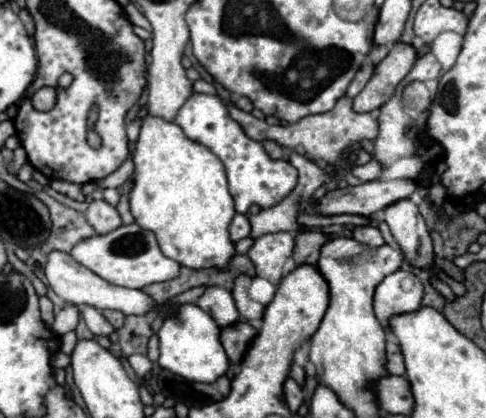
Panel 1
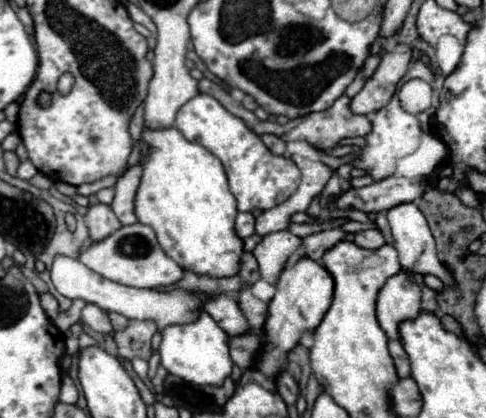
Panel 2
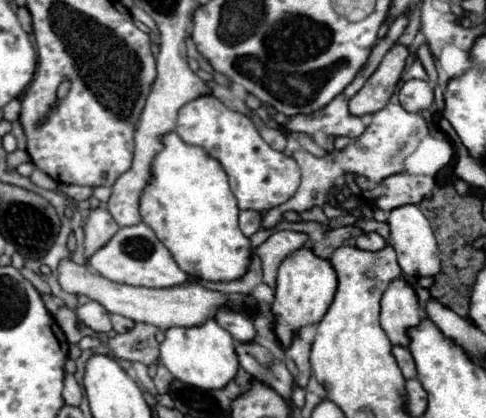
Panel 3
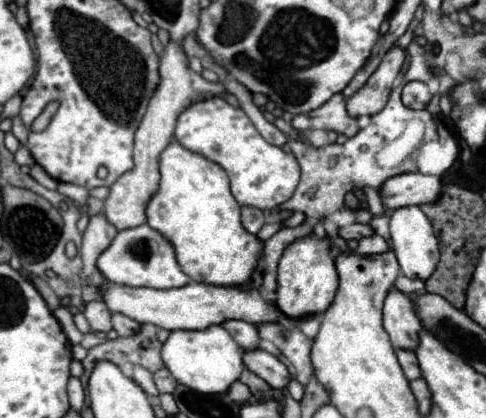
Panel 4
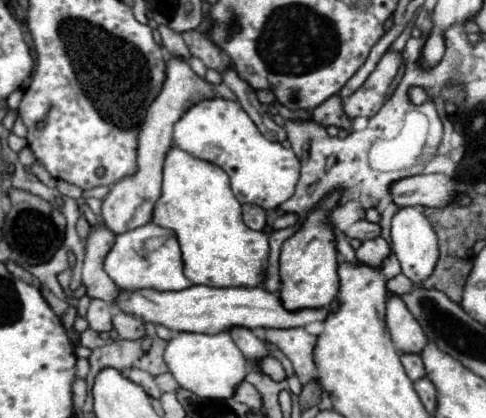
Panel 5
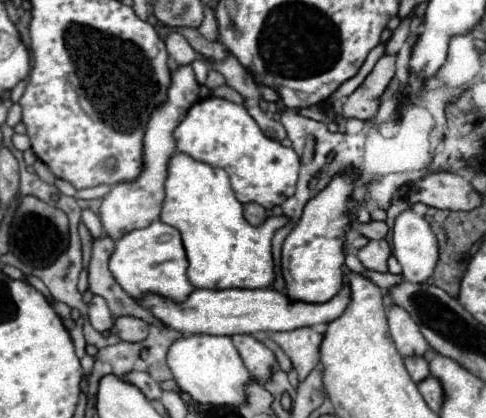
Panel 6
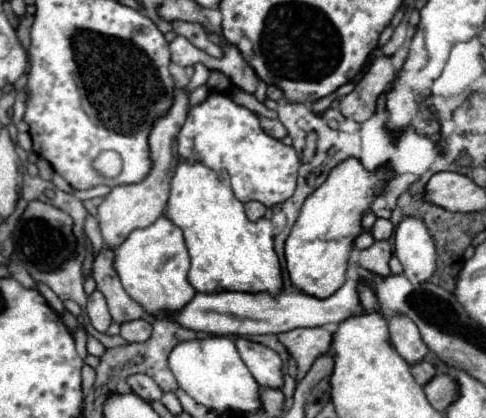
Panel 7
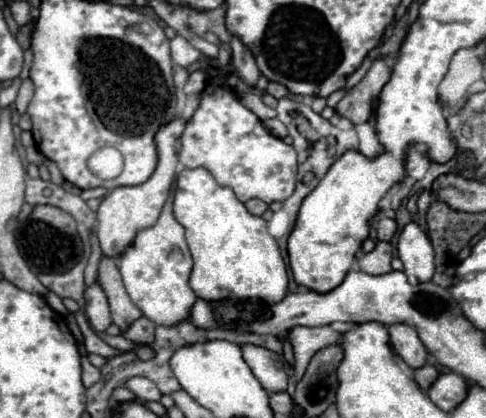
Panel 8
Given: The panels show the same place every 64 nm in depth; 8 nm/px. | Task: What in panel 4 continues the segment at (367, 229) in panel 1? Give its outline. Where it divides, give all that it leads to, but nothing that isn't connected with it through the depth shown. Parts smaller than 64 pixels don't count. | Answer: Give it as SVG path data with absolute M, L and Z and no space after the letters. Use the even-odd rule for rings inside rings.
M374 234L374 236L370 236L370 238L362 238L362 240L360 240L360 244L358 244L358 248L356 248L356 254L370 258L370 256L384 254L384 252L388 252L388 250L390 250L390 246L386 244L386 240L384 240L382 236Z

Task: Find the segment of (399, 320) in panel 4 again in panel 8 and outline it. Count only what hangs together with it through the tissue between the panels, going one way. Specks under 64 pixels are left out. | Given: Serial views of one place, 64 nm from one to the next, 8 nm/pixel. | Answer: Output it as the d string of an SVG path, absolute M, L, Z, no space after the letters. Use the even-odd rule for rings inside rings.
M394 324L388 328L390 334L390 344L394 352L412 368L422 368L426 364L426 348L418 338L418 332L410 328L408 324Z

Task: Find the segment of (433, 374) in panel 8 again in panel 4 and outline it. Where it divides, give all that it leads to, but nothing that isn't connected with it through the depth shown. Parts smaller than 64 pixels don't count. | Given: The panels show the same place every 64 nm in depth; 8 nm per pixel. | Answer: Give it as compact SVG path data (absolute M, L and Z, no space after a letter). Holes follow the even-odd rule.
M396 350L396 354L398 354L398 362L400 362L408 380L416 380L422 376L420 366L418 366L418 358L412 350Z

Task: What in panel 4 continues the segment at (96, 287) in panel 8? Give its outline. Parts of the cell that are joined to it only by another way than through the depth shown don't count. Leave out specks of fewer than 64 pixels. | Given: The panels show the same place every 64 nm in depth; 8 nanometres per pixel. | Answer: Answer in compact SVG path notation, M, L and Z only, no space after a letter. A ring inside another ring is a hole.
M102 300L88 302L84 308L84 316L94 332L110 332L112 330L112 322L110 322L112 312L108 310L108 306Z

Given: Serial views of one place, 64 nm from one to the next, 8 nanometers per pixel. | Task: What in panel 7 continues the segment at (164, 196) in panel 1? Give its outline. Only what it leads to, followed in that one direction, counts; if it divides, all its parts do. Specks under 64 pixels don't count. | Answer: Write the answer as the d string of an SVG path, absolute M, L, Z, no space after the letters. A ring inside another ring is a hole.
M180 162L174 176L172 176L172 186L170 186L170 198L166 206L166 216L184 232L184 240L192 258L192 266L188 272L188 282L194 286L196 292L204 294L218 294L218 292L268 292L272 296L282 292L284 280L282 280L282 268L280 260L274 252L272 240L272 222L266 218L260 218L258 222L250 222L244 204L236 200L230 180L226 174L218 176L210 168L202 164L186 164Z

